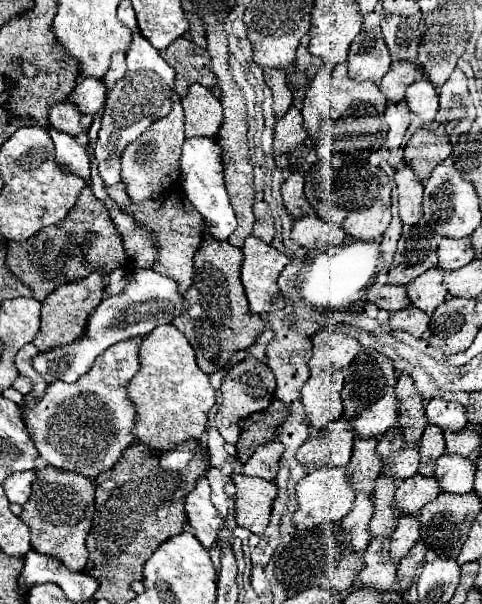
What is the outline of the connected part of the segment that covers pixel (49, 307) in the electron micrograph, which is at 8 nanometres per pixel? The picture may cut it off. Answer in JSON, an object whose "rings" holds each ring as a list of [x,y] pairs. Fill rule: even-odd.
{"rings":[[[96,271],[96,273],[90,273],[78,281],[72,281],[72,283],[66,283],[66,285],[60,285],[56,287],[44,301],[42,301],[42,325],[40,325],[40,331],[38,335],[34,337],[34,345],[40,349],[40,351],[52,351],[56,347],[62,347],[62,345],[68,345],[72,341],[76,341],[80,337],[80,333],[86,331],[86,321],[90,317],[90,313],[98,307],[98,303],[106,297],[106,291],[104,291],[104,281],[102,281],[102,273]]]}

